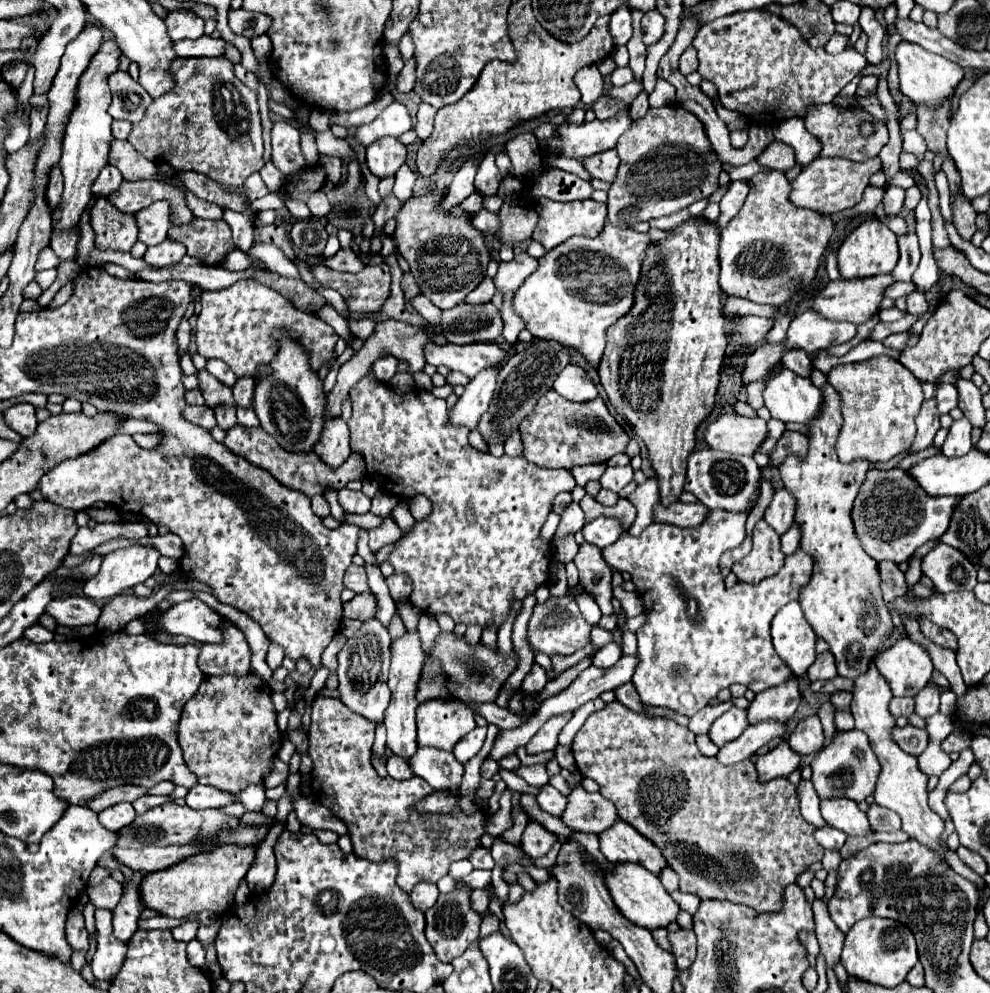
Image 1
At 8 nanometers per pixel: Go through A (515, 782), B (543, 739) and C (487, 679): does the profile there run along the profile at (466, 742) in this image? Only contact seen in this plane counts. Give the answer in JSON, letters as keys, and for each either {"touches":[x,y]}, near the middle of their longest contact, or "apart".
{"A":"apart","B":"apart","C":"apart"}

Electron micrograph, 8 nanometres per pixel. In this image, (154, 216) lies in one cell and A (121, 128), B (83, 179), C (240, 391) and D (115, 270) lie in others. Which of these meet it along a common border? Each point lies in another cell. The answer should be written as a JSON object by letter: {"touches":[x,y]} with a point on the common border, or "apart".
{"A":"apart","B":"apart","C":"apart","D":"apart"}

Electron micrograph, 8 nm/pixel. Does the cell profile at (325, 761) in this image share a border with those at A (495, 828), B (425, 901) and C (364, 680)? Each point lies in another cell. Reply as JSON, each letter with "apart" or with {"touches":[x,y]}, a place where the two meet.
{"A":{"touches":[483,824]},"B":{"touches":[420,882]},"C":{"touches":[356,712]}}

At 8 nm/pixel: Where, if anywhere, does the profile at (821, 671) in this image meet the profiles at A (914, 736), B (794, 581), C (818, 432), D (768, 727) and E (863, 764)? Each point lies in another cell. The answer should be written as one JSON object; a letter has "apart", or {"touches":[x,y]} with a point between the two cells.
{"A":"apart","B":"apart","C":{"touches":[834,661]},"D":"apart","E":"apart"}

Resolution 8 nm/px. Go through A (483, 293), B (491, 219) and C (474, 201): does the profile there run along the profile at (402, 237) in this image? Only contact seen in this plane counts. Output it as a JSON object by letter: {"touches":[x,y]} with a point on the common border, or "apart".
{"A":{"touches":[472,290]},"B":{"touches":[473,225]},"C":{"touches":[458,215]}}

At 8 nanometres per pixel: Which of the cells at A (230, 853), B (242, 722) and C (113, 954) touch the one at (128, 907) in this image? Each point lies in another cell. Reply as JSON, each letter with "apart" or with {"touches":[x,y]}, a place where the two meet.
{"A":{"touches":[140,892]},"B":"apart","C":{"touches":[112,929]}}

